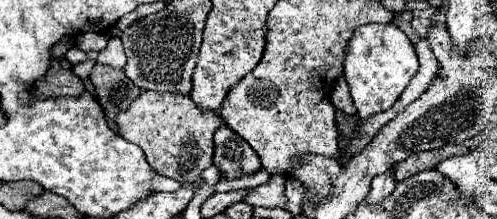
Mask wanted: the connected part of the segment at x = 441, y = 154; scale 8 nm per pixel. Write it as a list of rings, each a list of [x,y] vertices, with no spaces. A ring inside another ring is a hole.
[[[447,144],[447,146],[439,148],[439,150],[417,152],[417,154],[405,158],[405,160],[397,166],[397,170],[395,170],[395,180],[401,182],[401,180],[405,180],[405,178],[409,178],[409,176],[413,176],[413,174],[417,174],[417,172],[435,168],[441,160],[445,160],[445,158],[449,158],[449,156],[461,156],[461,154],[465,154],[465,152],[469,152],[469,148],[467,148],[465,144]]]

